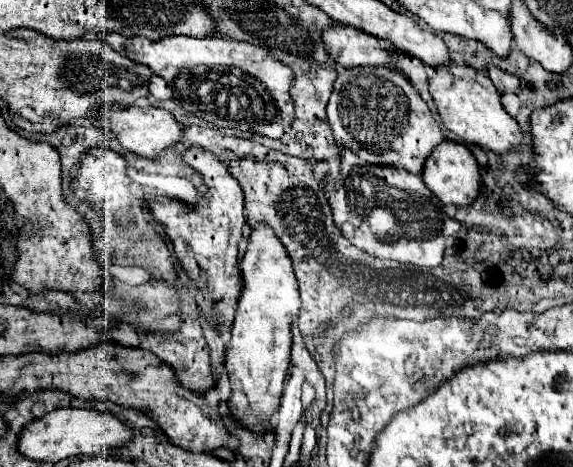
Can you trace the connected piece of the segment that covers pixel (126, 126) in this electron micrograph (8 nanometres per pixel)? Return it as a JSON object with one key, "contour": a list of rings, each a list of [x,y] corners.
{"contour":[[[103,105],[99,109],[95,121],[97,121],[97,127],[115,135],[127,151],[133,151],[143,157],[155,157],[159,151],[173,147],[181,139],[181,125],[173,119],[173,115],[169,111],[157,109],[157,107],[131,105],[131,107],[123,109],[119,105]]]}

